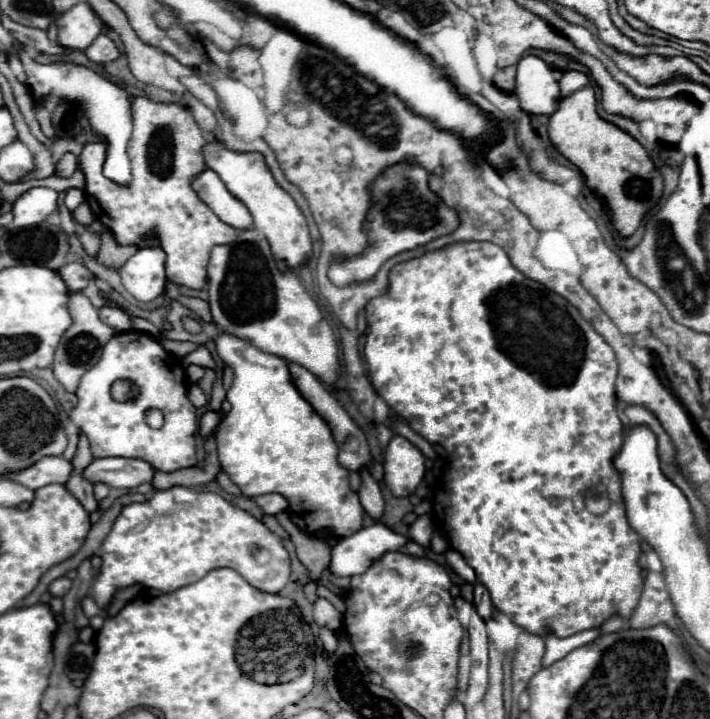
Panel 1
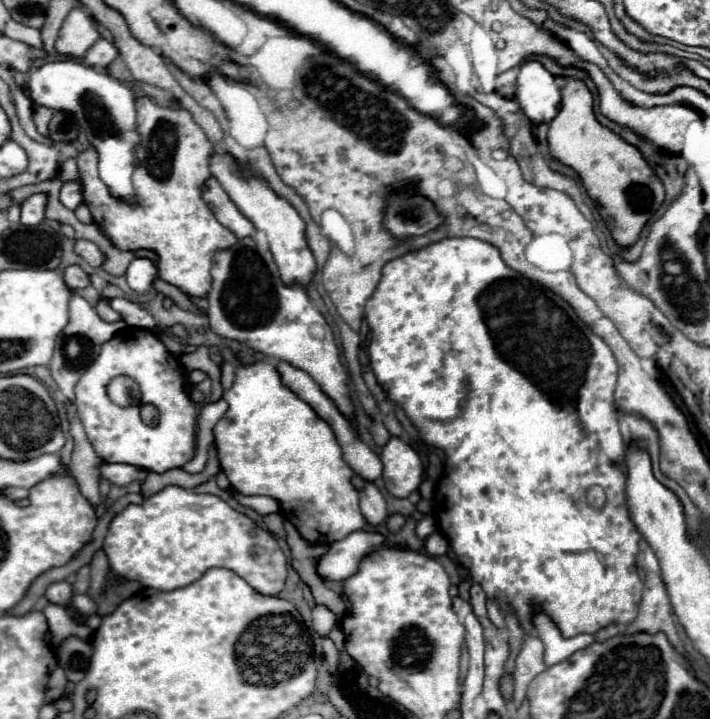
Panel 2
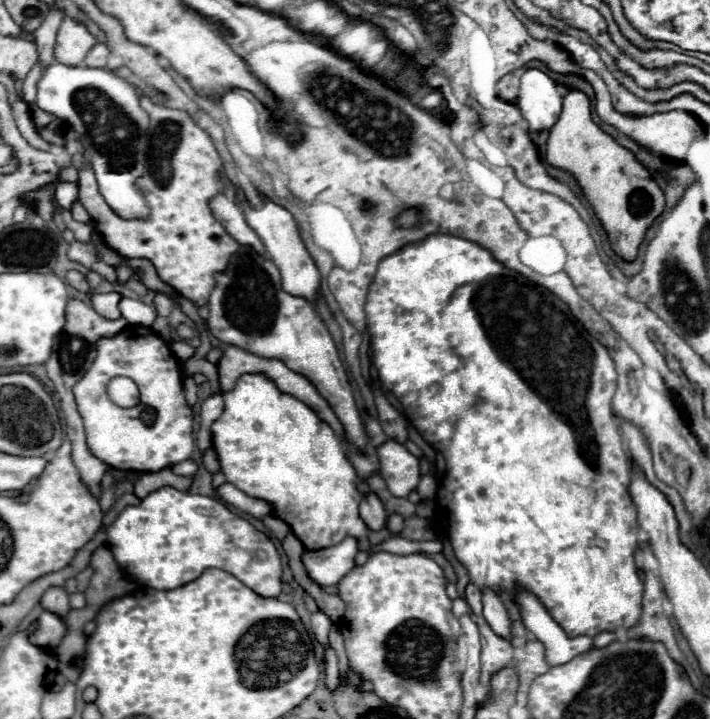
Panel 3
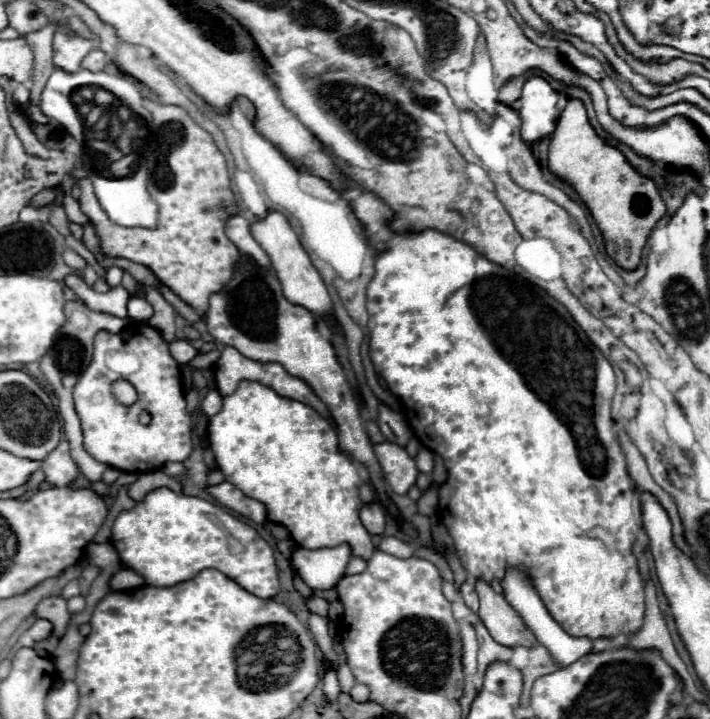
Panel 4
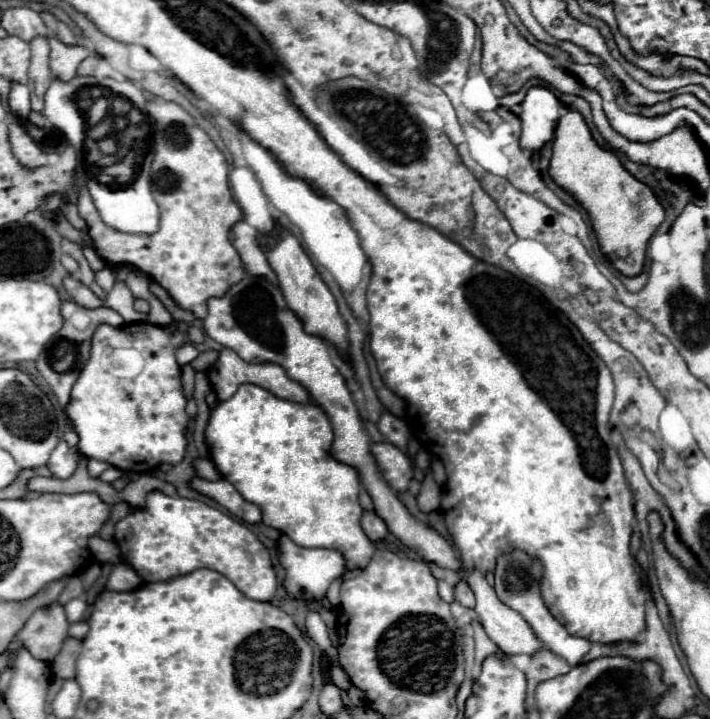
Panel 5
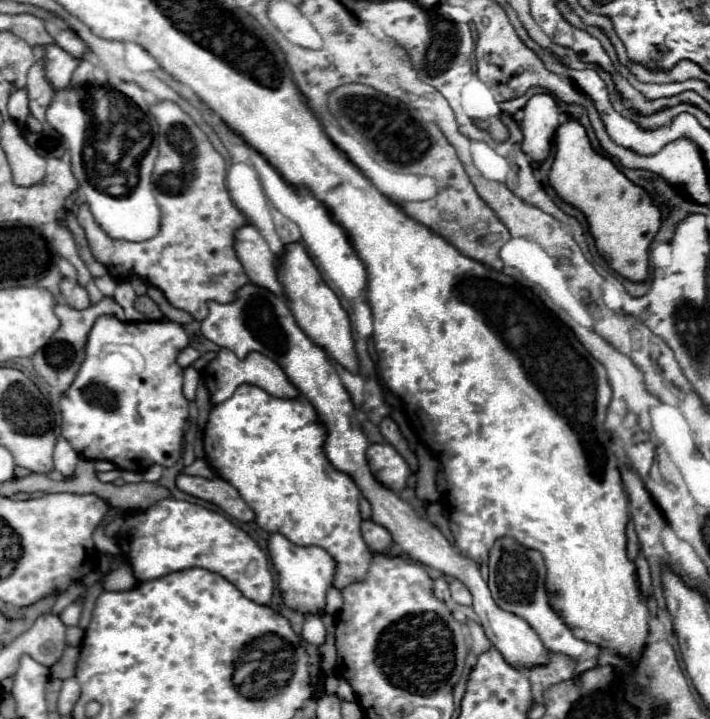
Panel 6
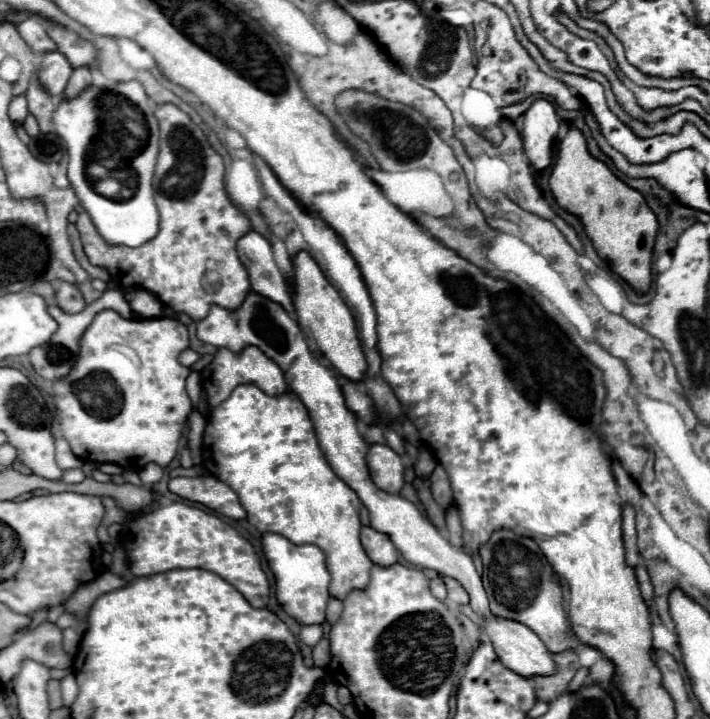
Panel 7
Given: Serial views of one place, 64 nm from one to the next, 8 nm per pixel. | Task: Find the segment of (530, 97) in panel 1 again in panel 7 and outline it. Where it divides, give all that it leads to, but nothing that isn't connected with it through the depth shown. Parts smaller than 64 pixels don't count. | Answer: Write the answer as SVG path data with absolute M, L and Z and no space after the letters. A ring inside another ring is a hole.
M538 98L524 112L524 152L536 170L544 170L552 162L552 142L556 140L560 118L552 102Z

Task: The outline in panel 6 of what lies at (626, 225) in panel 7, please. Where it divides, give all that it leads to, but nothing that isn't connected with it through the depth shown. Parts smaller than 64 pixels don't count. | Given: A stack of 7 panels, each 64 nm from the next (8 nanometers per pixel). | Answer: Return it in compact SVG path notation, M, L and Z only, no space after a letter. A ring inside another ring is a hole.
M572 116L560 124L556 132L550 184L566 202L584 212L596 248L612 270L632 282L640 282L648 276L648 248L660 228L660 210L644 188L630 182L608 156L592 148L584 126Z

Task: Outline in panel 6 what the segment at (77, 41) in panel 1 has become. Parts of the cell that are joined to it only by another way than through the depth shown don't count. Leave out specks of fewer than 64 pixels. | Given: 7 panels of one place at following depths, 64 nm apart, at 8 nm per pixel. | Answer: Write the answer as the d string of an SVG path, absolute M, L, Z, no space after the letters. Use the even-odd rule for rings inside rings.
M48 44L46 46L46 78L50 80L50 84L60 90L66 88L70 84L72 72L76 70L76 66L82 62L80 58L70 56L70 52L62 50L58 44Z

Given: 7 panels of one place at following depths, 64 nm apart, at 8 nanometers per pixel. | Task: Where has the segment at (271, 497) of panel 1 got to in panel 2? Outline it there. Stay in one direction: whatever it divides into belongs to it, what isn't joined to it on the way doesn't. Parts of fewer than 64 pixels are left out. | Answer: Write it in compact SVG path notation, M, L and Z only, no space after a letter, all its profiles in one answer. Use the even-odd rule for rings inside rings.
M234 494L242 504L254 508L258 514L272 514L280 510L280 502L270 498L270 496L242 496L242 494Z

